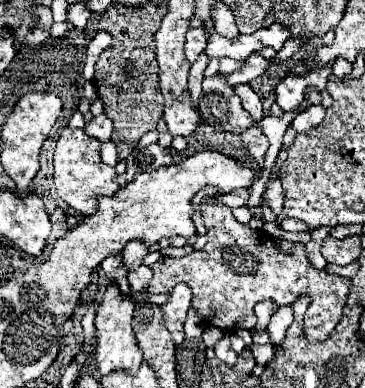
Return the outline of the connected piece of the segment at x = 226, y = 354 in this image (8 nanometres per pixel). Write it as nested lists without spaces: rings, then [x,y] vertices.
[[[222,337],[222,339],[220,339],[216,345],[214,345],[214,351],[216,351],[216,357],[218,357],[220,361],[224,361],[224,363],[228,363],[228,365],[234,365],[234,363],[236,363],[238,353],[232,349],[230,339]]]

